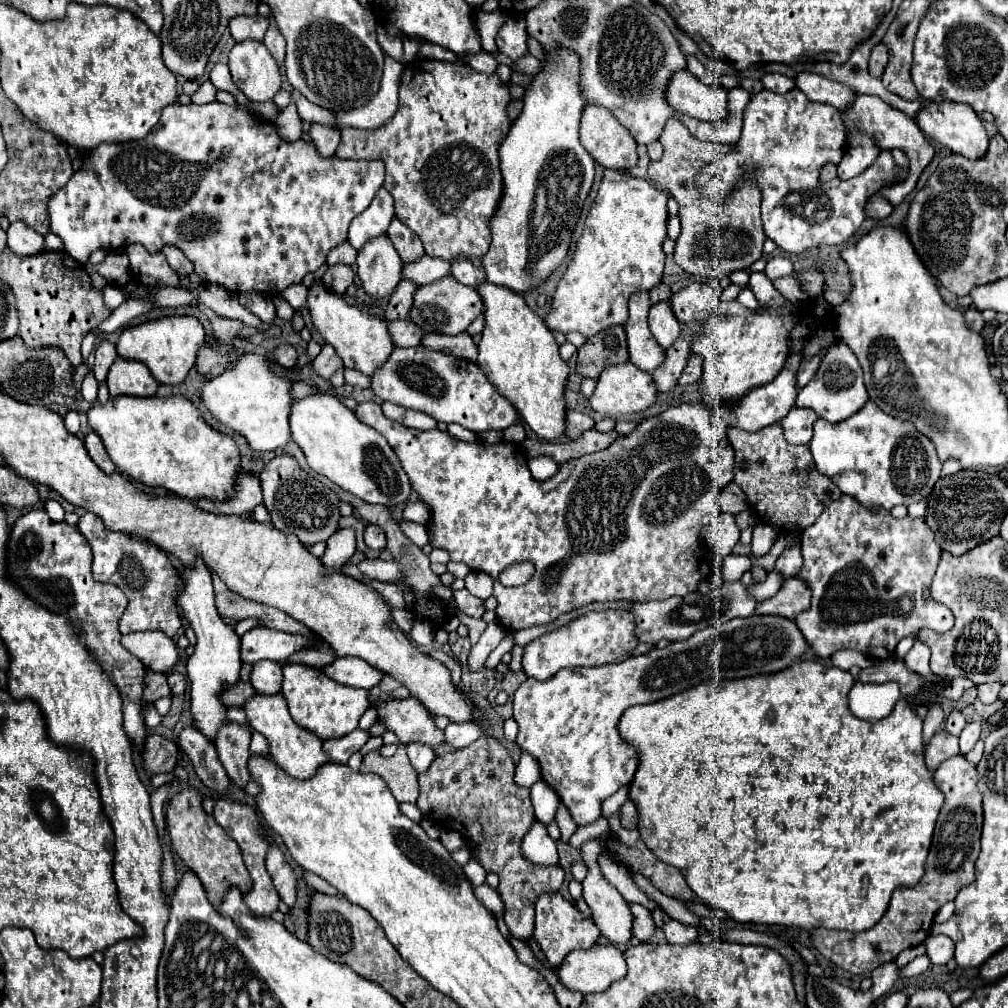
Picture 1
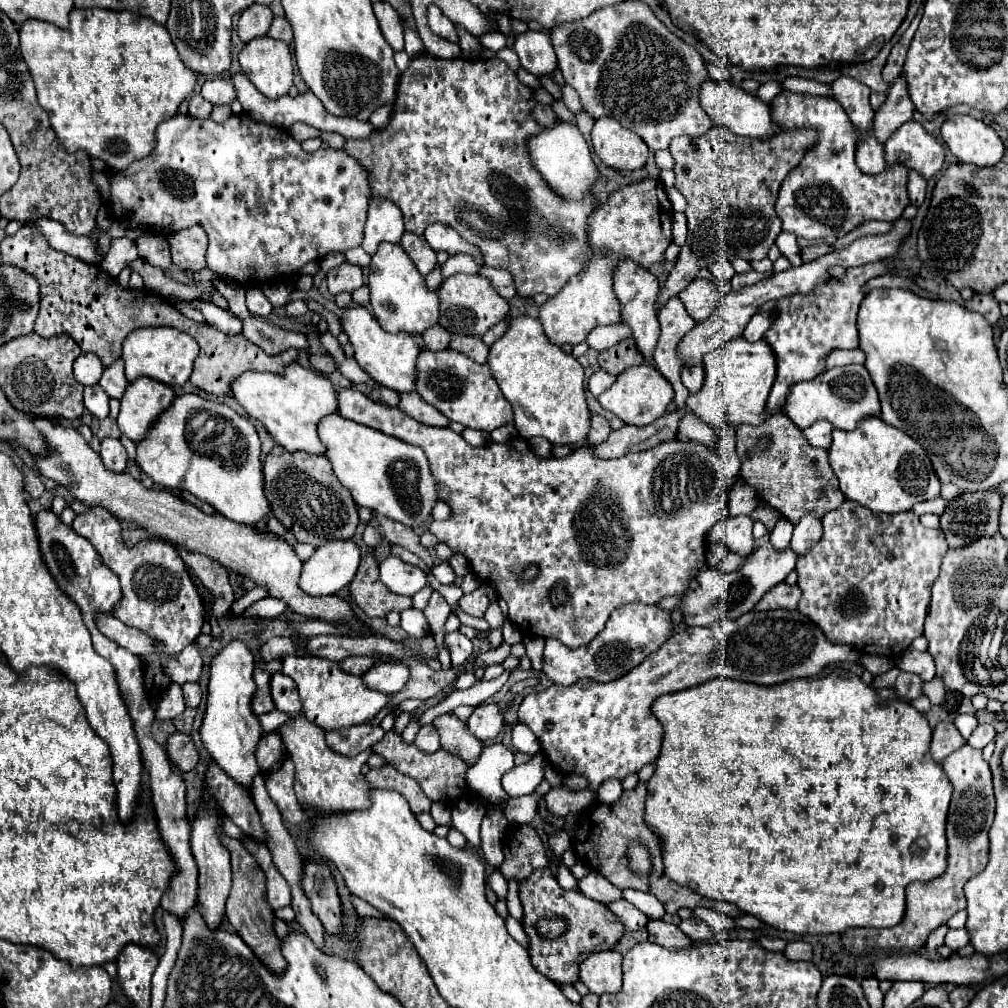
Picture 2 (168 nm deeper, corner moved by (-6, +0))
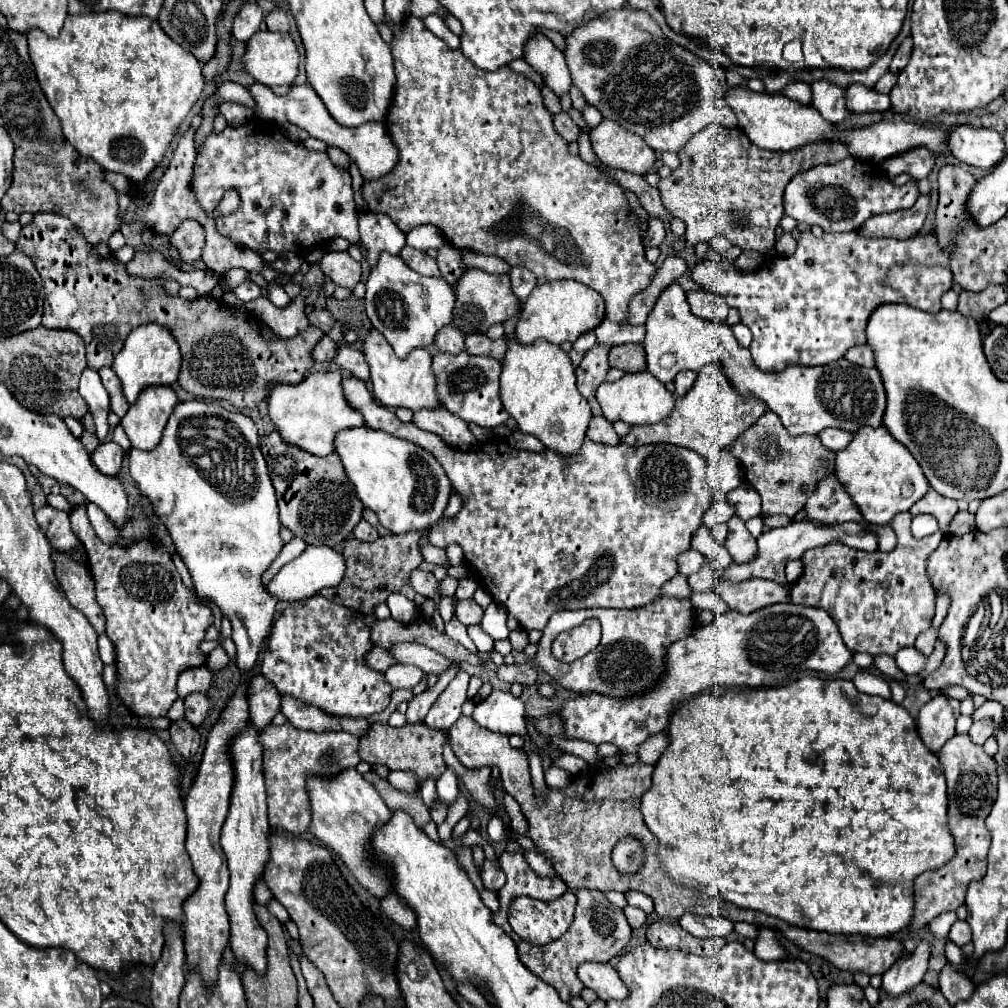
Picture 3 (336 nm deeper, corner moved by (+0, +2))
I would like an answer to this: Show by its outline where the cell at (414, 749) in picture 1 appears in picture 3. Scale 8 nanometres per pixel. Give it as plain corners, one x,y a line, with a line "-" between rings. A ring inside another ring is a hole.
458,671
452,683
444,689
444,693
434,701
430,707
424,723
436,731
448,731
456,719
462,715
460,707
468,699
466,697
466,687
468,687
470,675
464,671

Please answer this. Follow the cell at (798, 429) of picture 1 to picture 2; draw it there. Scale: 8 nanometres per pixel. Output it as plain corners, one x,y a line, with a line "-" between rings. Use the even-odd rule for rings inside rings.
816,421
810,429
804,429
802,433
810,441
810,445
830,449
830,445
832,445
832,429
834,427
828,421

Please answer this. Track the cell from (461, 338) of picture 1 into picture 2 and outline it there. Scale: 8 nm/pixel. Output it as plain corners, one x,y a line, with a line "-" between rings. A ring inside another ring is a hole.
452,335
450,349
466,353
470,359
478,361
480,365
484,365
488,361
488,353
490,353
490,347
484,345
480,337
468,337
468,335
462,335
462,337

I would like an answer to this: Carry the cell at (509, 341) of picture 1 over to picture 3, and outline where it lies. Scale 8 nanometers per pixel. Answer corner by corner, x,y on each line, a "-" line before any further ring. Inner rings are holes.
516,337
508,339
508,355
502,359
500,399
510,417
518,423
520,433
538,437
546,449
572,455
580,449
588,423
592,419
588,401
578,393
574,367
566,351
544,339
524,345

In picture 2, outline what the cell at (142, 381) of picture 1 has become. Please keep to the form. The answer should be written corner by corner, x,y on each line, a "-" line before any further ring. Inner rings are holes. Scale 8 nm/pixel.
138,379
128,385
126,397
122,397
122,407
118,415
120,431
134,443
142,441
158,417
174,401
174,391
170,385
158,383
154,379

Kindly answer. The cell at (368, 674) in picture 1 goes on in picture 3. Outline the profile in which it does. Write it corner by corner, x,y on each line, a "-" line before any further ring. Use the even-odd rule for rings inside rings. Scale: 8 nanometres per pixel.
392,665
388,671
384,671
384,677
388,679
392,689
412,689
420,679
422,671
416,669
414,665

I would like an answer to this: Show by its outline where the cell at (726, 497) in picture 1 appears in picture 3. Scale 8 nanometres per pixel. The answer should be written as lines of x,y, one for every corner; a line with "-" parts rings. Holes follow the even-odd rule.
742,483
734,491
730,491
728,493
728,503
734,507
736,515
744,521
748,521
752,517
758,517
762,513
760,511
760,495
748,483

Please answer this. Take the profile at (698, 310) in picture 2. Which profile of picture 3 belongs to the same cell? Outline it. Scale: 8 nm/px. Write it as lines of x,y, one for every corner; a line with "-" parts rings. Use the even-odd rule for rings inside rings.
698,289
698,291
688,291
686,293
690,309
696,317
700,319
710,319
710,321
720,321
724,323
728,317
728,305
724,301
724,297
706,291
706,289

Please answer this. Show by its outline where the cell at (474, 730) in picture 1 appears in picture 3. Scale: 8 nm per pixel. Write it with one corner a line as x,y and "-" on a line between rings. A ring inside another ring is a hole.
492,691
490,697
476,703
472,719
490,731
504,735
526,735
524,723
524,703
512,693

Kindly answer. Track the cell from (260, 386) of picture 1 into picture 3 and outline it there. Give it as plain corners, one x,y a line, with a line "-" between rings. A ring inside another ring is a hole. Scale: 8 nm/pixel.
336,371
328,373
310,373
298,385
286,383
268,383
266,385
266,403
268,403
268,417
278,429
284,443
300,447
312,455
326,457
334,451
334,435
340,429
348,427
362,427
364,419
358,411
348,407
342,387
342,375

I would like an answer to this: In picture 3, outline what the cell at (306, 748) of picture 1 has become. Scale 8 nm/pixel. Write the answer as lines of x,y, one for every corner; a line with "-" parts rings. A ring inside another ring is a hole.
344,769
332,777
308,775
306,791
310,799
310,811
312,811
312,823
308,825
308,831
314,837
318,837
330,851
334,851
344,861
344,865
352,871
358,883
362,883
374,897
388,895
390,881
384,875
384,871
370,867
368,851
366,851
366,843
374,827
388,821
390,817
390,809
380,799
372,783
360,777
356,769

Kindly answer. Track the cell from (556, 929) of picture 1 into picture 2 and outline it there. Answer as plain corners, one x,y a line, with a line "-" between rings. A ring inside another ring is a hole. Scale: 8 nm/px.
549,868
532,871
526,877
526,881
520,883
518,893
524,909
522,929
528,935
528,951
532,957
532,965
556,985
574,985
578,981
580,963
592,953
614,949
614,945
624,935
624,925
604,903
584,897
580,891
564,891
-
558,915
570,921
570,929
566,929
566,933
558,941
546,941
538,937
534,921
538,917
558,917

